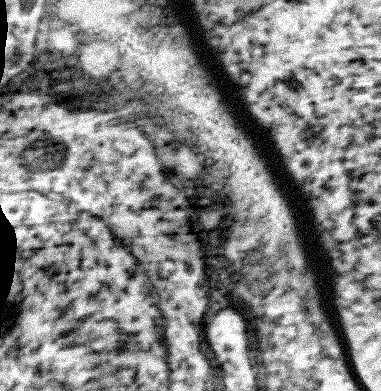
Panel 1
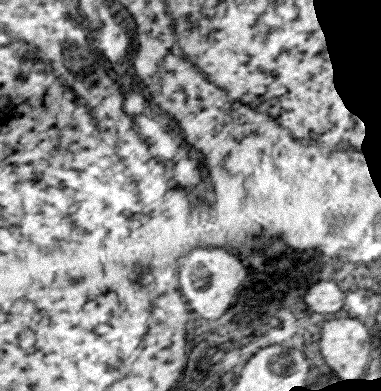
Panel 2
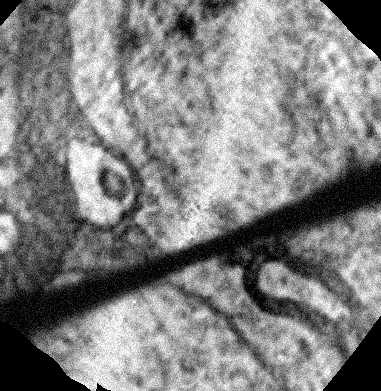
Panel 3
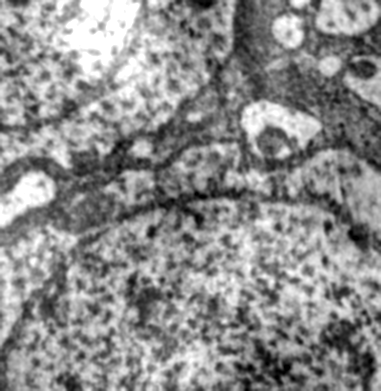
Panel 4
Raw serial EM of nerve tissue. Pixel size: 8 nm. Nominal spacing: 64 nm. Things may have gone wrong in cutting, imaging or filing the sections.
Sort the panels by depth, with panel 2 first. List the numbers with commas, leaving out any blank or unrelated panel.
2, 3, 4, 1

